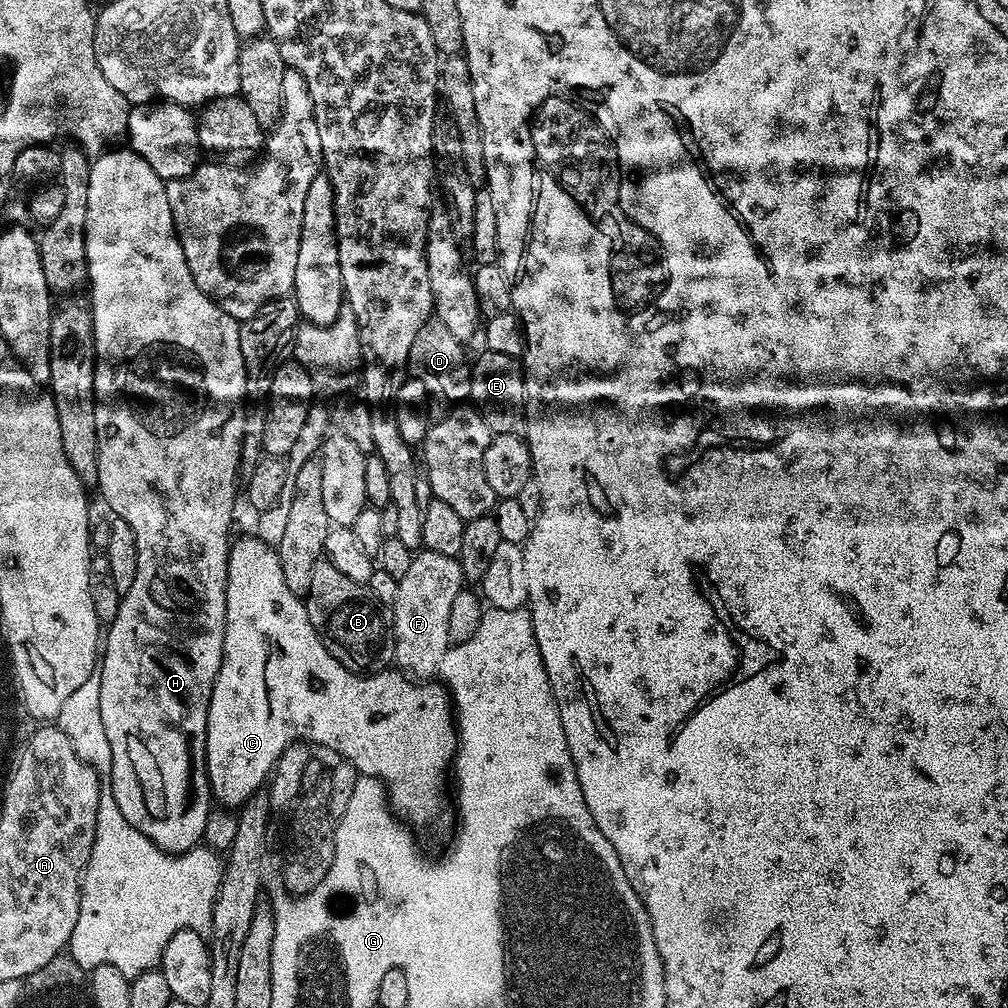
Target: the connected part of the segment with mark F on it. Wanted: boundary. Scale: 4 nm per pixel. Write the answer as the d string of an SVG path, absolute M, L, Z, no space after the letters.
M420 550L413 555L410 570L397 581L397 597L391 604L394 618L394 664L405 676L428 682L439 673L442 654L450 647L450 609L466 581L455 556Z

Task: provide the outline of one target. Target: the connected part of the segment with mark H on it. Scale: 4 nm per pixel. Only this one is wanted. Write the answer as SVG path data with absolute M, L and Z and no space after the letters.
M127 146L120 147L117 147L115 150L105 150L91 161L90 198L86 206L86 258L88 259L88 284L90 285L90 289L92 288L90 307L92 309L94 342L96 343L94 386L96 387L96 421L98 422L98 482L95 487L104 495L104 500L108 503L109 510L113 512L111 515L115 517L115 519L124 520L126 526L130 526L130 530L134 530L134 542L138 546L138 572L134 574L134 583L131 584L130 590L126 590L126 594L120 597L117 617L114 618L112 624L107 625L106 628L106 639L102 644L102 659L98 664L100 705L102 706L102 726L106 726L106 739L110 742L110 754L112 755L112 797L114 798L114 802L118 802L118 810L122 810L122 818L126 818L126 822L130 822L130 826L134 826L134 830L146 834L146 838L150 838L150 842L154 842L154 846L158 846L164 852L179 854L181 852L188 852L203 841L208 818L214 808L214 801L210 795L208 786L208 773L204 769L204 739L206 738L206 726L208 725L208 703L212 697L216 675L218 674L220 663L224 657L226 590L228 589L228 549L230 547L228 531L232 528L232 511L236 508L236 480L238 481L240 447L242 446L242 438L244 437L244 418L246 415L246 397L248 395L248 391L246 390L246 366L242 362L242 346L240 345L241 321L236 320L230 314L226 314L226 310L222 310L218 307L216 302L210 299L210 297L197 286L194 282L194 278L190 274L190 266L186 266L186 254L182 254L182 246L176 233L174 218L170 214L170 202L166 202L166 190L164 189L166 182L162 178L158 178L158 174L154 174L152 167L146 163L146 158L142 158L137 152L132 151L132 149Z

